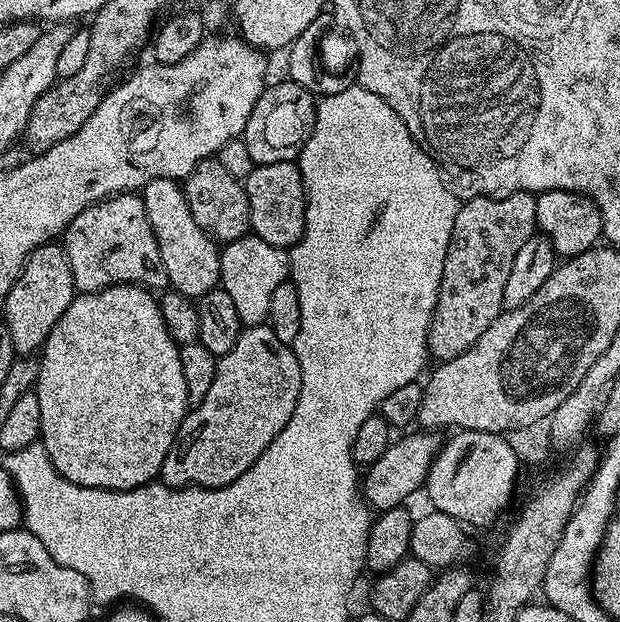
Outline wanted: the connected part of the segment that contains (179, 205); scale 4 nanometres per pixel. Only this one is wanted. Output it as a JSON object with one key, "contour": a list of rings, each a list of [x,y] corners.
{"contour":[[[156,178],[141,189],[140,195],[144,210],[148,210],[148,222],[152,222],[152,234],[156,234],[160,246],[160,258],[164,262],[169,287],[191,298],[219,287],[222,279],[219,245],[213,236],[196,226],[196,218],[192,218],[192,210],[188,210],[183,185],[177,180]]]}

